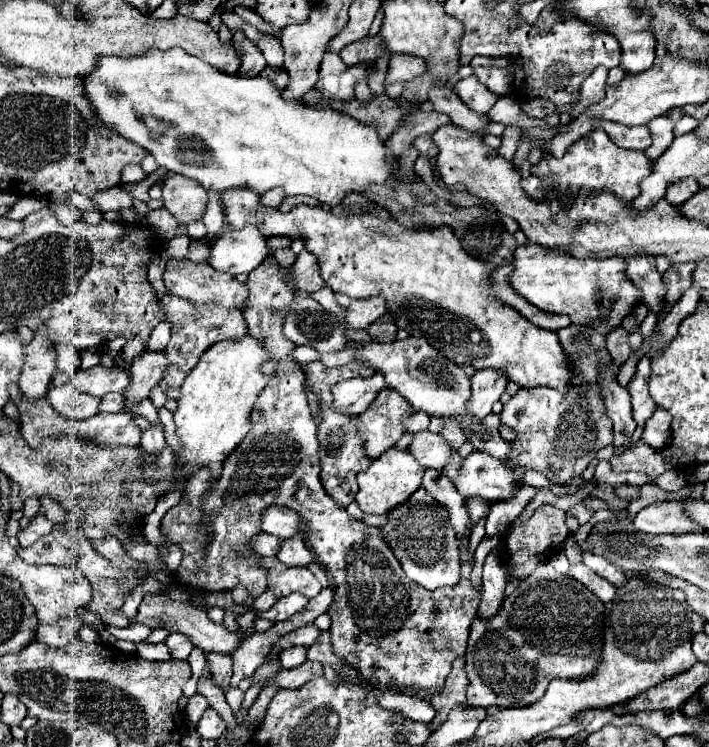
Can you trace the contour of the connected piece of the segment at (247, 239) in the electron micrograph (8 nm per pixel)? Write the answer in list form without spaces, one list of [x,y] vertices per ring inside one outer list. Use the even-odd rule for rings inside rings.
[[[246,226],[214,240],[214,244],[210,244],[206,264],[214,266],[214,270],[236,276],[252,272],[266,256],[266,238],[256,226]]]

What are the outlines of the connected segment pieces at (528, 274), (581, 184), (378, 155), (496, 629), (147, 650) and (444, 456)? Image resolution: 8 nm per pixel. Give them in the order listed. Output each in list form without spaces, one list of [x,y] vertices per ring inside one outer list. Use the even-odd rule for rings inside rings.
[[[526,242],[514,252],[514,270],[510,274],[510,286],[550,314],[566,314],[574,324],[592,326],[598,324],[600,334],[608,334],[620,326],[622,318],[632,312],[632,306],[642,298],[640,290],[626,278],[626,262],[622,258],[606,260],[576,260],[562,250],[554,250]]]
[[[592,130],[586,138],[574,142],[574,146],[570,146],[562,158],[546,156],[540,164],[534,166],[532,172],[540,178],[548,178],[552,186],[556,176],[556,188],[562,192],[574,186],[574,190],[608,190],[622,200],[634,200],[640,194],[640,182],[652,174],[652,162],[646,158],[644,152],[624,150],[616,146],[604,130]]]
[[[182,48],[148,50],[134,58],[100,56],[96,70],[84,76],[84,94],[104,126],[148,150],[168,172],[188,176],[214,192],[248,186],[252,192],[264,194],[280,186],[286,196],[306,194],[336,206],[348,194],[362,192],[372,182],[384,184],[398,172],[398,162],[380,142],[374,126],[364,126],[330,108],[286,102],[270,80],[224,74]]]
[[[540,562],[536,572],[520,582],[518,596],[510,594],[502,602],[502,612],[492,618],[476,616],[470,626],[470,638],[466,648],[466,672],[468,672],[468,706],[530,706],[542,698],[546,686],[554,678],[578,680],[594,674],[598,668],[604,646],[604,604],[578,580],[558,574],[550,564]]]
[[[140,642],[140,644],[138,644],[138,654],[140,654],[142,658],[146,658],[146,660],[158,660],[158,662],[172,660],[168,648],[164,646],[164,642],[160,642],[160,644],[146,644],[146,642]]]
[[[416,432],[410,444],[410,452],[424,468],[444,468],[450,462],[452,446],[444,436],[432,432]]]

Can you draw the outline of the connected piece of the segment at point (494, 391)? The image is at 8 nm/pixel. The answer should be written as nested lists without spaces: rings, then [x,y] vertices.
[[[476,370],[476,374],[470,378],[470,384],[472,384],[472,396],[466,408],[480,422],[484,416],[492,412],[494,402],[500,400],[508,380],[506,374],[498,374],[496,370]]]

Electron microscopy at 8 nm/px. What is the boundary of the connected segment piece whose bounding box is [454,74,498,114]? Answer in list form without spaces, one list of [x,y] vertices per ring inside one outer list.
[[[474,74],[468,76],[468,78],[464,78],[464,80],[460,80],[456,84],[454,92],[462,98],[462,102],[470,110],[474,110],[478,114],[488,114],[488,110],[492,108],[492,104],[498,100],[498,96],[492,94],[486,86],[482,86]]]

